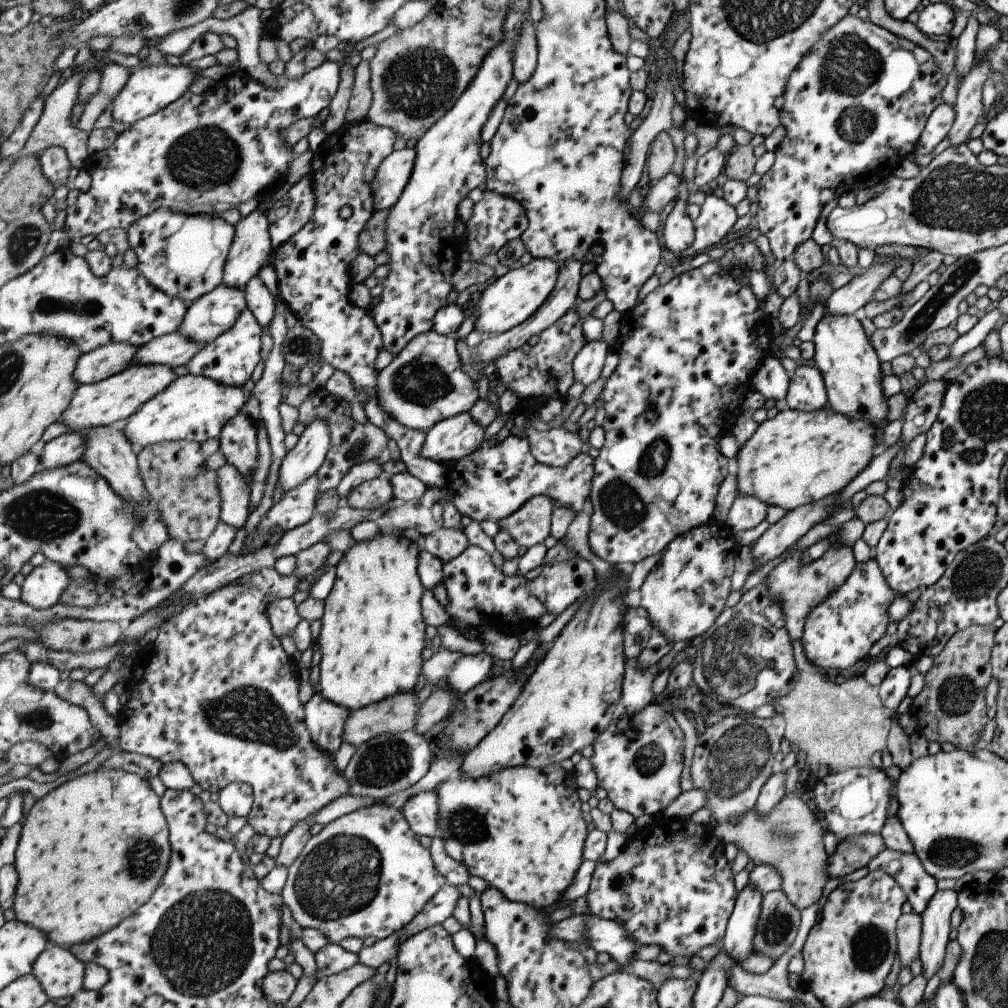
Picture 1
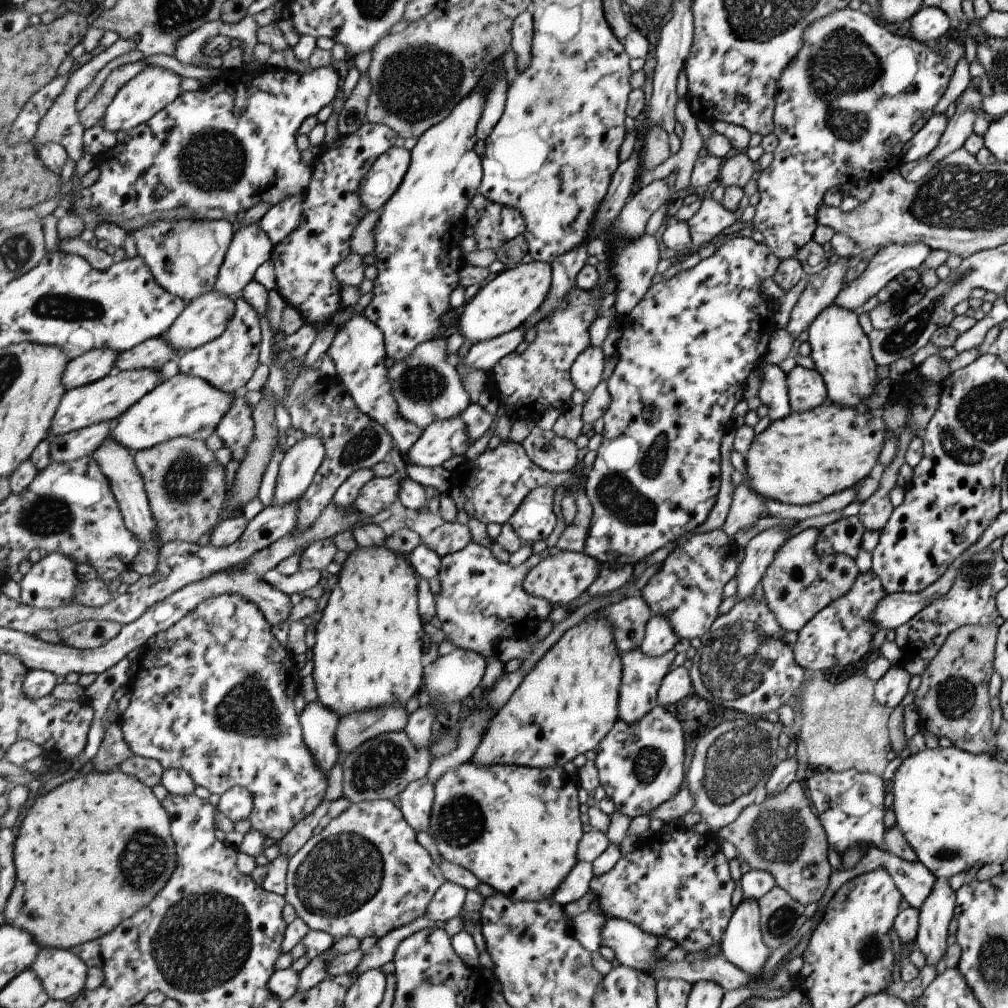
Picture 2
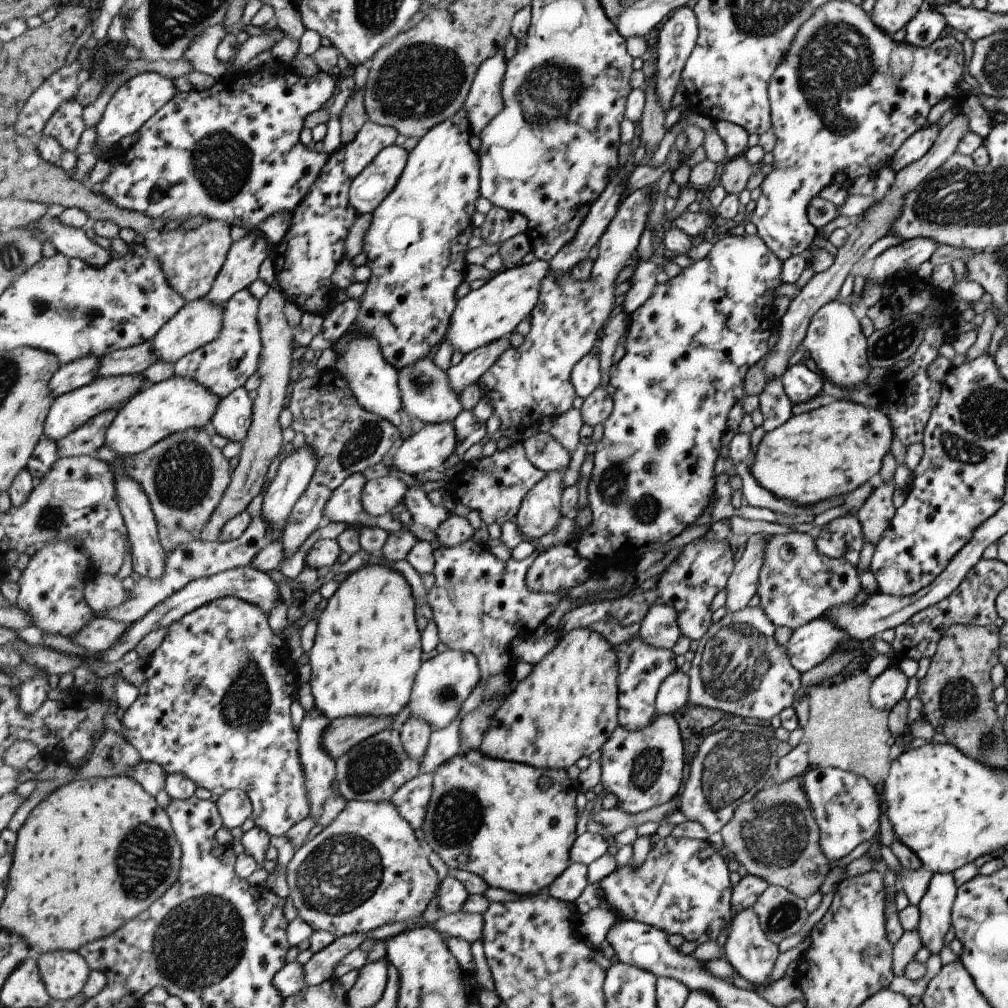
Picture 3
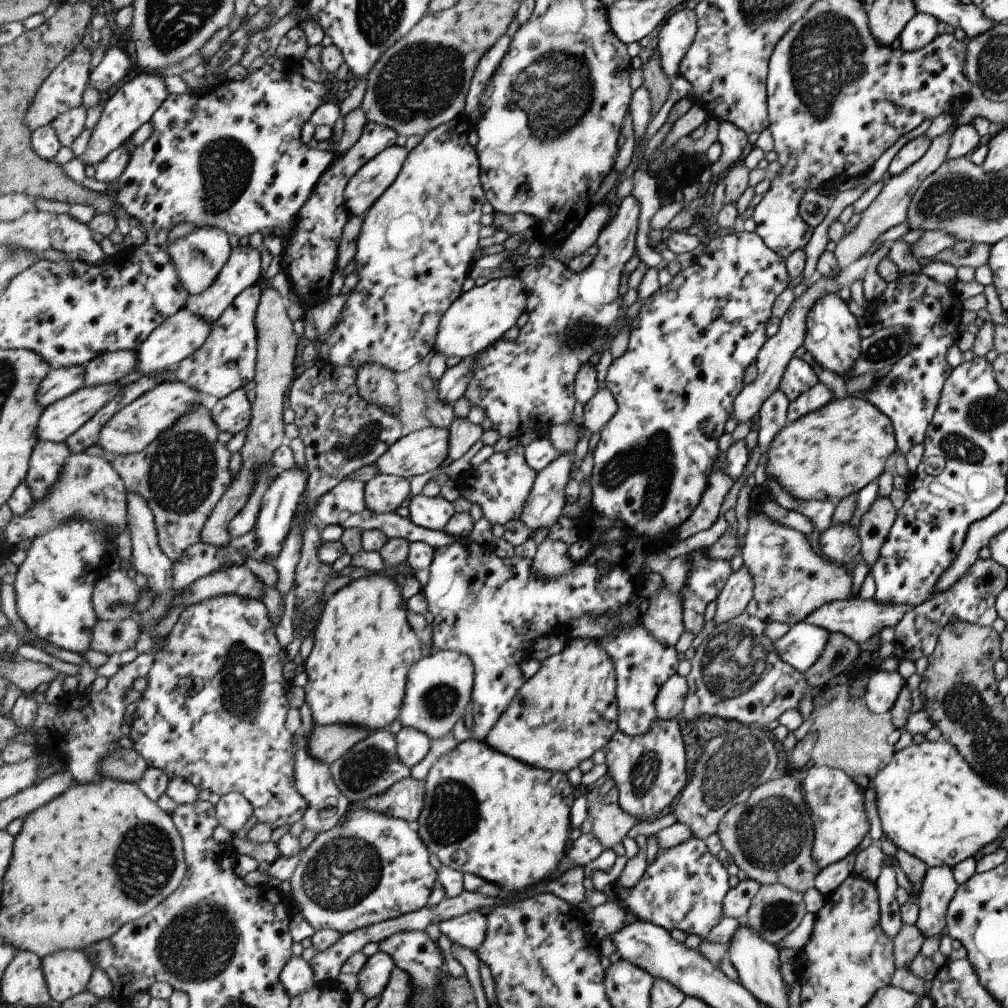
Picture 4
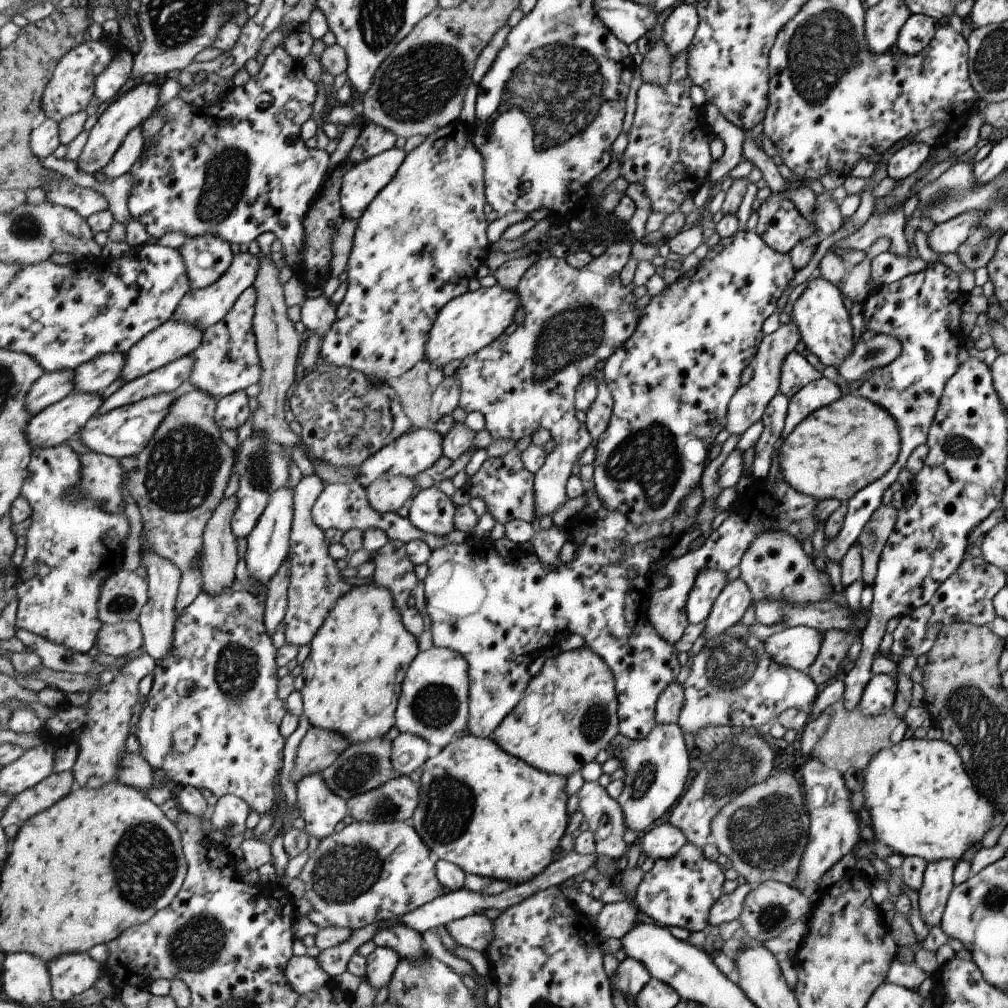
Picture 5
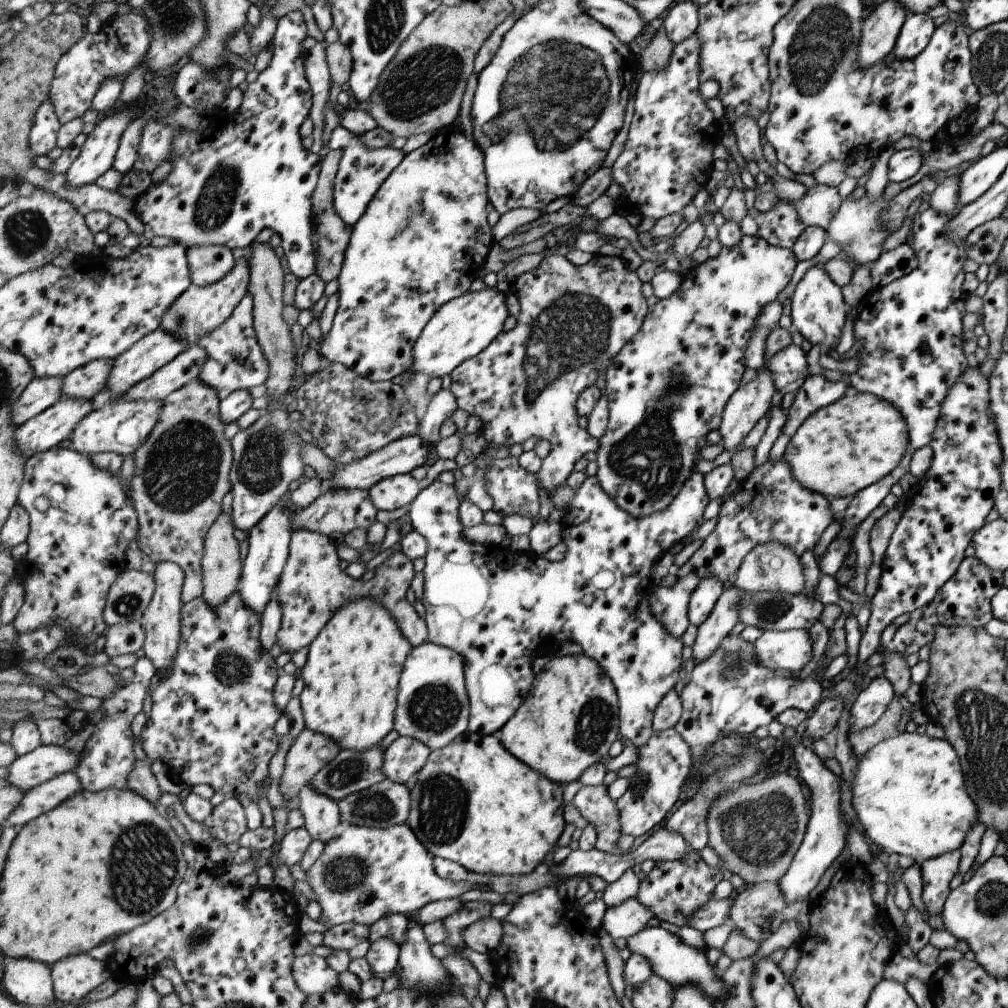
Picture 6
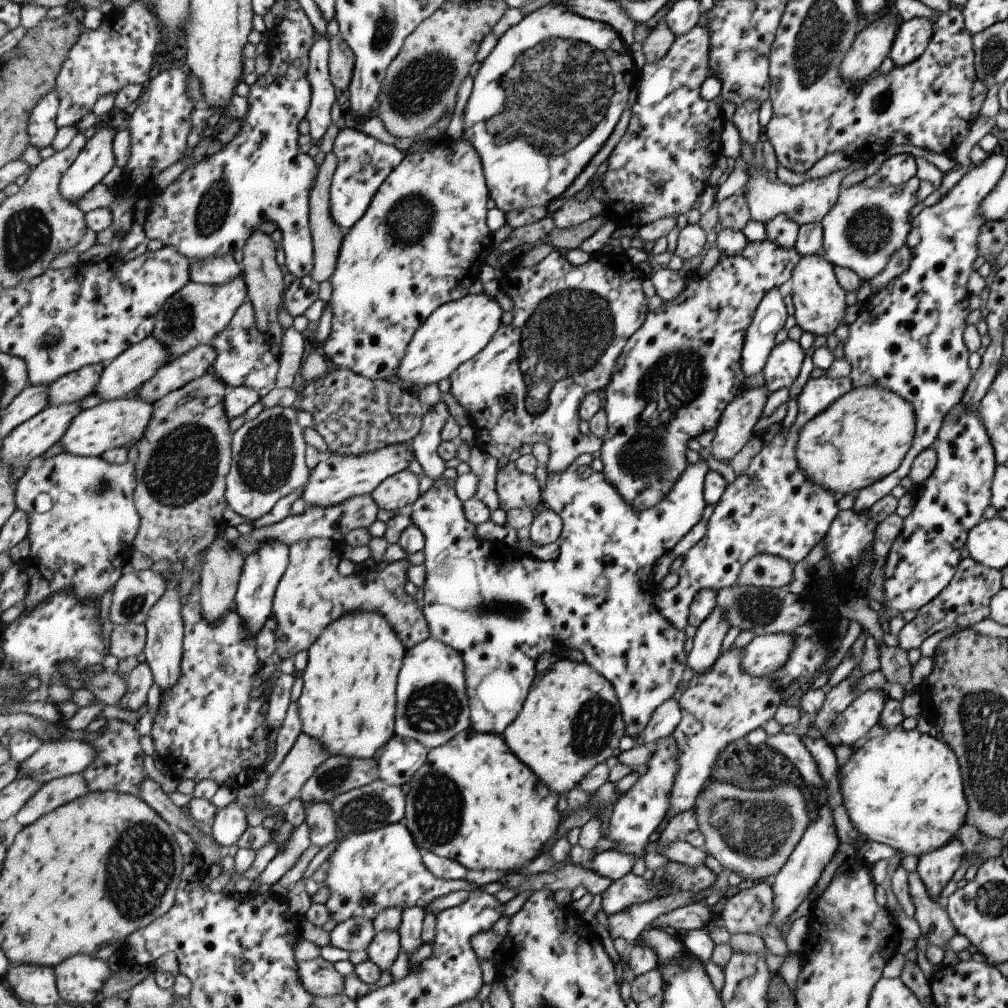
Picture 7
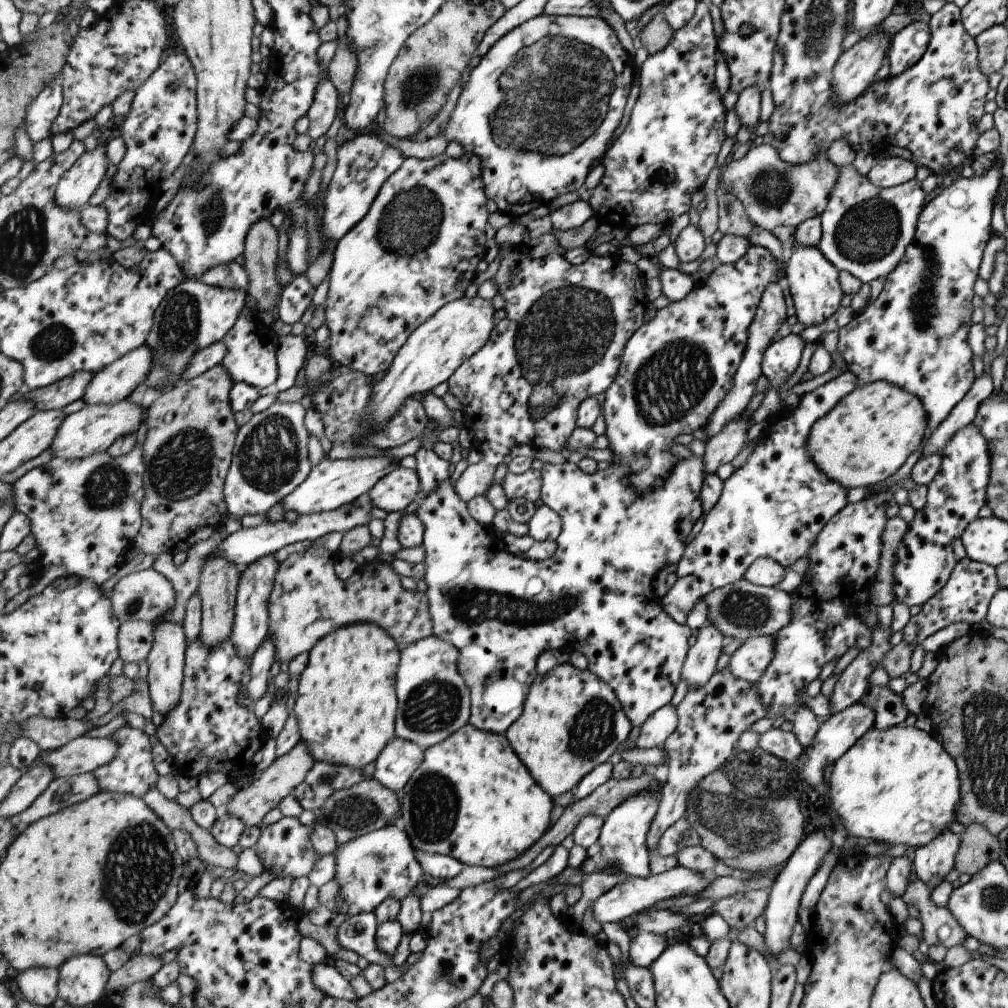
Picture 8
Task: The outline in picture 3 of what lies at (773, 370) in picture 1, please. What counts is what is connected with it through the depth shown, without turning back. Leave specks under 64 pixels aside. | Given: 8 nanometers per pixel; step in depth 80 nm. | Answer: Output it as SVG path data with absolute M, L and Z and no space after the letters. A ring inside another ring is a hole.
M780 378L765 383L763 392L758 395L758 409L763 415L764 434L775 430L791 417L791 404L785 396Z

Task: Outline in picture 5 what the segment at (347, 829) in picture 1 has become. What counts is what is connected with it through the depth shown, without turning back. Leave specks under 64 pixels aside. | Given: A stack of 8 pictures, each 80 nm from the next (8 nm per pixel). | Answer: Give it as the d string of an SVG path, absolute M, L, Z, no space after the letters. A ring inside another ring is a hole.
M347 821L335 834L327 836L320 840L318 848L315 850L310 860L307 862L303 872L299 879L305 884L304 898L309 898L313 902L313 912L309 915L309 918L322 928L325 927L353 927L355 931L363 929L367 926L383 923L386 921L395 921L401 919L412 911L418 910L421 906L434 902L437 898L445 896L452 891L443 886L441 880L438 878L437 872L437 859L434 857L430 848L422 840L422 836L418 834L414 826L410 822L355 822Z

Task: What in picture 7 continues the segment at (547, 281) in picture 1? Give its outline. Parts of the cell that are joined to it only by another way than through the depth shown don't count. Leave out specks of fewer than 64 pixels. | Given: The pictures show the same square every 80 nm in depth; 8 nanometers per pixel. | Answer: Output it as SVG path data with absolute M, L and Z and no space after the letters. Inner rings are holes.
M483 293L469 294L441 306L411 340L394 381L411 391L450 379L465 362L478 357L490 345L495 334L502 329L503 314L505 312L497 298Z

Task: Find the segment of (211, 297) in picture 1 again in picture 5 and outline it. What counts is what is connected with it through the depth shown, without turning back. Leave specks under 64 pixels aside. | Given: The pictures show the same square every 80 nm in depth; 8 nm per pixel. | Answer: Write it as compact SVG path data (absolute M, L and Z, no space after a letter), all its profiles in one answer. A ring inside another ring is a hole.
M170 320L163 324L159 329L151 332L142 342L131 348L125 360L125 368L121 372L121 380L129 383L137 378L147 376L155 370L167 367L171 362L193 354L203 341L203 334L197 326L191 326L189 322L179 322L179 320Z

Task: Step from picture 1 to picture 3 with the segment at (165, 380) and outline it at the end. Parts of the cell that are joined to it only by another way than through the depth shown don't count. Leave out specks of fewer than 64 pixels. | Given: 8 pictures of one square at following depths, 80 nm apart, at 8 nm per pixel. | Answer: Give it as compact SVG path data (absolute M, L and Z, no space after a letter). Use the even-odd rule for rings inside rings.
M145 374L99 377L92 384L59 396L56 398L54 406L51 406L50 414L47 414L44 429L46 434L44 436L58 442L69 436L71 432L87 425L87 422L90 422L93 418L99 417L99 414L104 414L107 410L116 408L123 409L127 402L138 397L149 385Z

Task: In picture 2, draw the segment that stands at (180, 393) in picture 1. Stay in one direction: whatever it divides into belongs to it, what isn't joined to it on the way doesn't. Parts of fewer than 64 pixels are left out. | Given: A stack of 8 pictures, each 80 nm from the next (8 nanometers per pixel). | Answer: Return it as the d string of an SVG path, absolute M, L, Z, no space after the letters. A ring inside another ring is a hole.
M188 374L175 375L143 396L137 404L119 416L118 424L108 437L131 452L143 451L178 437L207 440L217 432L219 422L231 410L235 394L227 394L207 380Z

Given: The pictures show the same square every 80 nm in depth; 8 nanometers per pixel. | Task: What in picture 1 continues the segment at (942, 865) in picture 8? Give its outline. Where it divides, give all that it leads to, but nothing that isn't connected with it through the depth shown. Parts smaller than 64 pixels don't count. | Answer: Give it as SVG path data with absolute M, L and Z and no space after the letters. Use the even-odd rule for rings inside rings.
M935 890L925 910L921 912L921 937L918 957L923 978L929 980L943 963L945 947L949 941L950 916L956 908L955 890Z

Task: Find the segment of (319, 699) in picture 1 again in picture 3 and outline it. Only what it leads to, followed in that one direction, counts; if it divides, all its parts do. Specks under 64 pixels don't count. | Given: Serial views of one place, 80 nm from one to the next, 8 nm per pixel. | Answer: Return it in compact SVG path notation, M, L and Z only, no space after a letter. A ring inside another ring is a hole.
M315 708L311 709L306 715L303 724L298 728L299 731L299 754L302 758L303 770L305 770L305 786L307 788L307 796L311 802L311 813L309 818L313 818L317 825L322 828L329 828L333 822L337 822L339 814L347 808L347 798L342 793L333 794L333 780L336 780L336 760L331 758L331 754L323 748L323 734L329 728L331 720L323 714L319 714Z

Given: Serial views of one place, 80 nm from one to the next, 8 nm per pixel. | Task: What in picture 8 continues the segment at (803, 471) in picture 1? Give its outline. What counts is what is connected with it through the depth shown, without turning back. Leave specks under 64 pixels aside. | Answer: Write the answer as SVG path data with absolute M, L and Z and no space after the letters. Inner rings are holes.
M884 381L856 386L807 434L807 456L829 480L841 488L873 487L893 476L919 448L925 432L925 410L913 394Z

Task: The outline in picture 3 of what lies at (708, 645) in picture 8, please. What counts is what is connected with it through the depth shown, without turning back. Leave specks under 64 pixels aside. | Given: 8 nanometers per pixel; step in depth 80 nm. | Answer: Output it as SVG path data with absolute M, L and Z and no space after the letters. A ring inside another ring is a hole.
M764 534L747 535L745 550L741 558L734 563L733 571L726 581L725 602L723 607L727 614L746 607L757 589L757 574L763 560Z

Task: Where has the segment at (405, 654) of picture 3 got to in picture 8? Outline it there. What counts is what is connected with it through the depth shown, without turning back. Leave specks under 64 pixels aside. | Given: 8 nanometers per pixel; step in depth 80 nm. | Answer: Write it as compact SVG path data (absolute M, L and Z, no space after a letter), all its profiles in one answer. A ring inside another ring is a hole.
M351 624L327 634L310 653L307 669L298 679L298 697L294 706L295 718L302 741L311 756L319 762L343 764L363 769L375 763L388 745L398 736L397 718L397 668L401 662L401 648L387 630L375 624Z

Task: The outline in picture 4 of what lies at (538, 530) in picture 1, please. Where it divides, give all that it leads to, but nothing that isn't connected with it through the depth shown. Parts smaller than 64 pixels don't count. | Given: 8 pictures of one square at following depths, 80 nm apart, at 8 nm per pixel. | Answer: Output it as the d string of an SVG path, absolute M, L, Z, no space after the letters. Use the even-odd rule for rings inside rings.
M561 454L558 460L551 462L538 473L530 501L527 502L523 520L531 530L551 529L562 518L563 508L567 504L565 488L571 482L571 454Z

